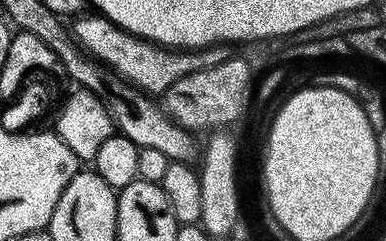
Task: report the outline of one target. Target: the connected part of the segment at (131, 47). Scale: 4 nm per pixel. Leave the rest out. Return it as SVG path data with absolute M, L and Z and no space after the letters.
M79 16L74 19L74 37L84 47L92 46L93 49L99 50L99 55L97 55L99 62L109 66L120 78L126 79L131 86L151 96L166 95L171 87L175 86L177 80L189 76L193 72L211 68L213 64L221 64L235 56L234 47L228 43L216 43L214 46L203 47L199 50L177 50L156 46L155 43L138 38L102 17L85 17Z

